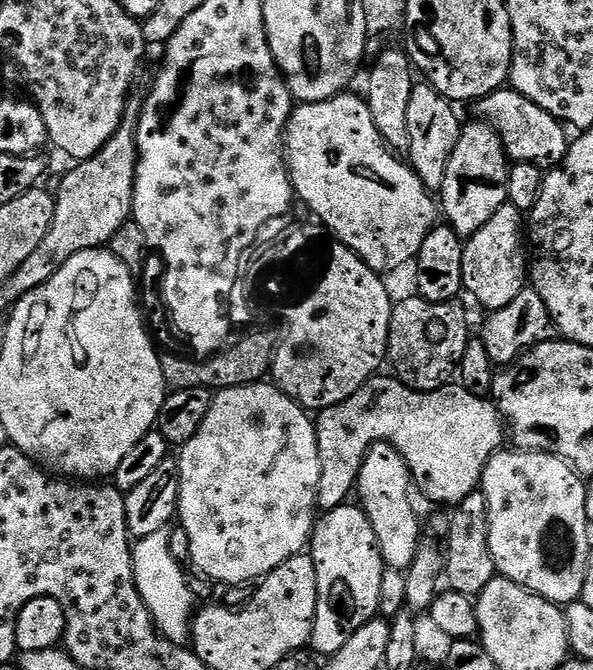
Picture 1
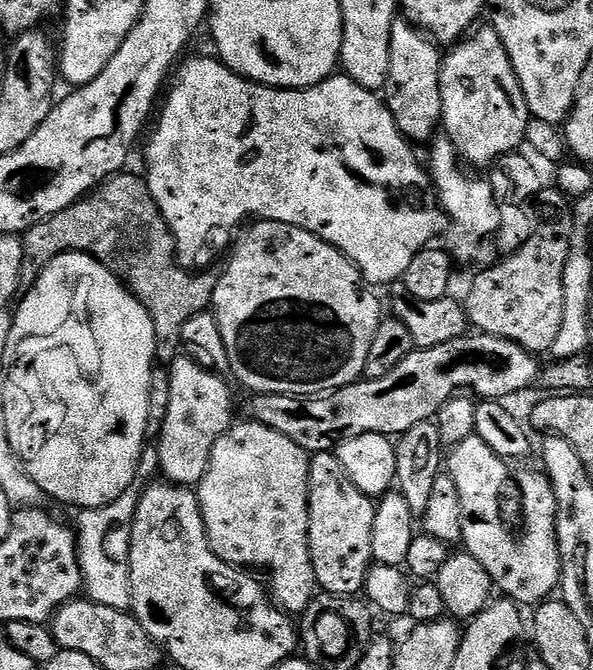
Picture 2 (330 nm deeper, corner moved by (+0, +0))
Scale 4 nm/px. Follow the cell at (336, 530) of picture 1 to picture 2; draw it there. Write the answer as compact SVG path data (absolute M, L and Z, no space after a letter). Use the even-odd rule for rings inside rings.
M335 452L315 453L308 461L308 549L314 566L317 585L327 595L356 598L364 592L364 583L368 577L368 569L373 563L370 538L374 530L374 514L376 504L373 497L362 494L354 482L350 482L350 474L338 462Z

